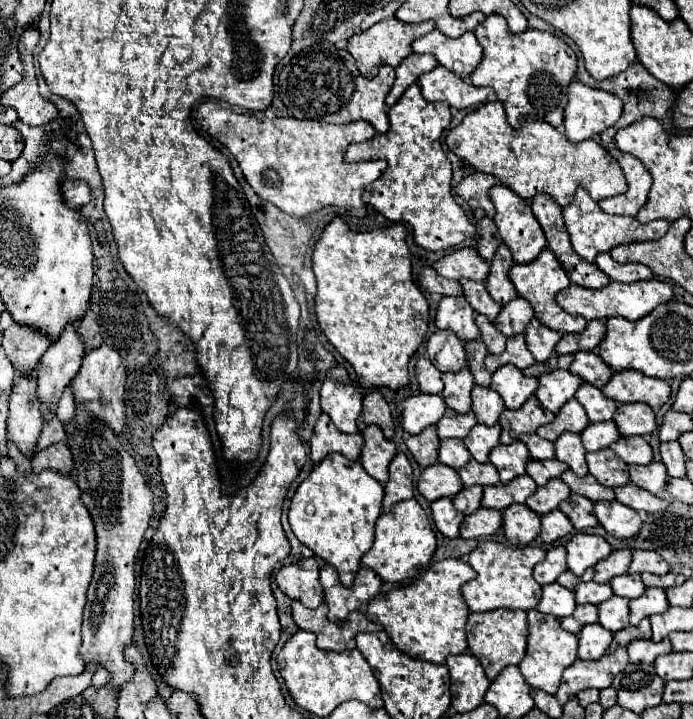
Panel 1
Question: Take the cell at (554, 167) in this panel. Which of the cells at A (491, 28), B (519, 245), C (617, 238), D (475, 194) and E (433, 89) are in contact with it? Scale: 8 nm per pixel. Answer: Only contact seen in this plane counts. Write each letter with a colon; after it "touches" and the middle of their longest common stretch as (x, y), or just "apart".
A: touches (525, 122)
B: touches (513, 191)
C: touches (586, 190)
D: touches (487, 173)
E: touches (481, 104)

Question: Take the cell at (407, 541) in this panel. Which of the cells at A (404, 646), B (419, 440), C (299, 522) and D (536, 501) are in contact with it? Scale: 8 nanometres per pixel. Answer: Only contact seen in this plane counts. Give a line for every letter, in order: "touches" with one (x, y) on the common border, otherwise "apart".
A: touches (417, 576)
B: apart
C: touches (373, 539)
D: apart

